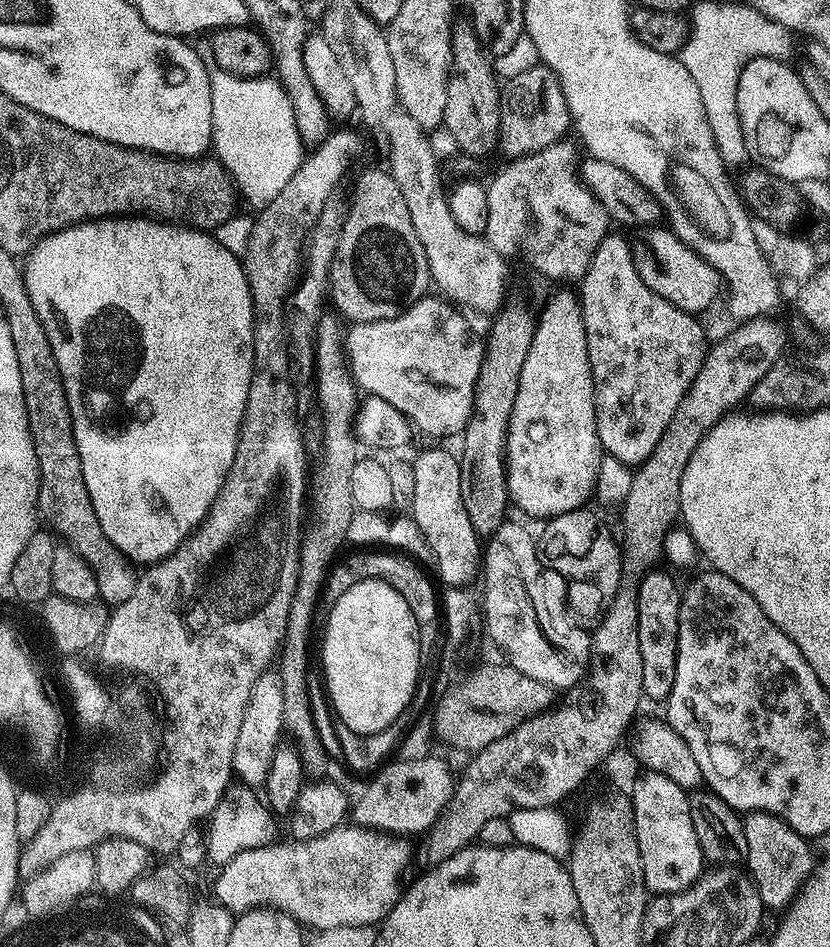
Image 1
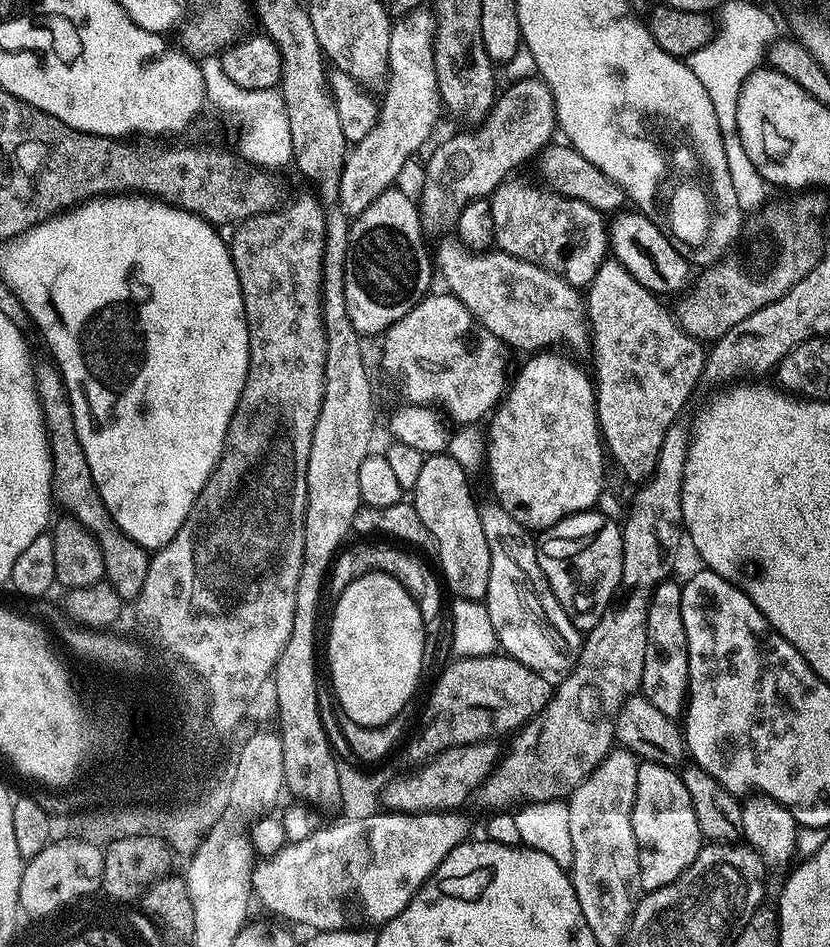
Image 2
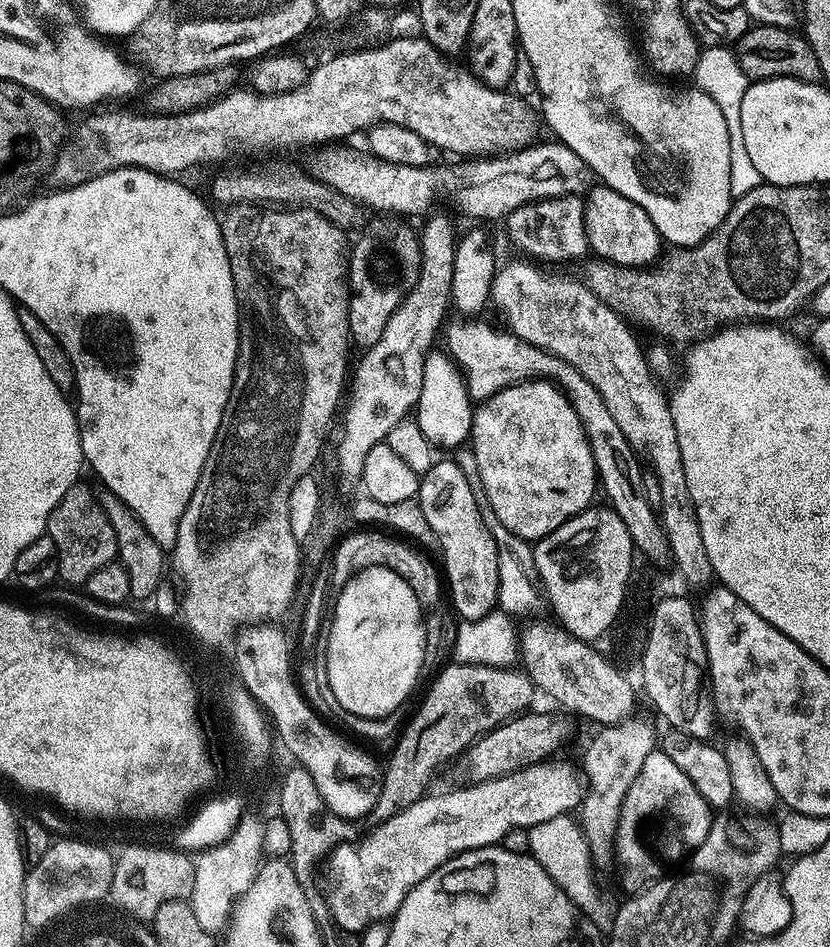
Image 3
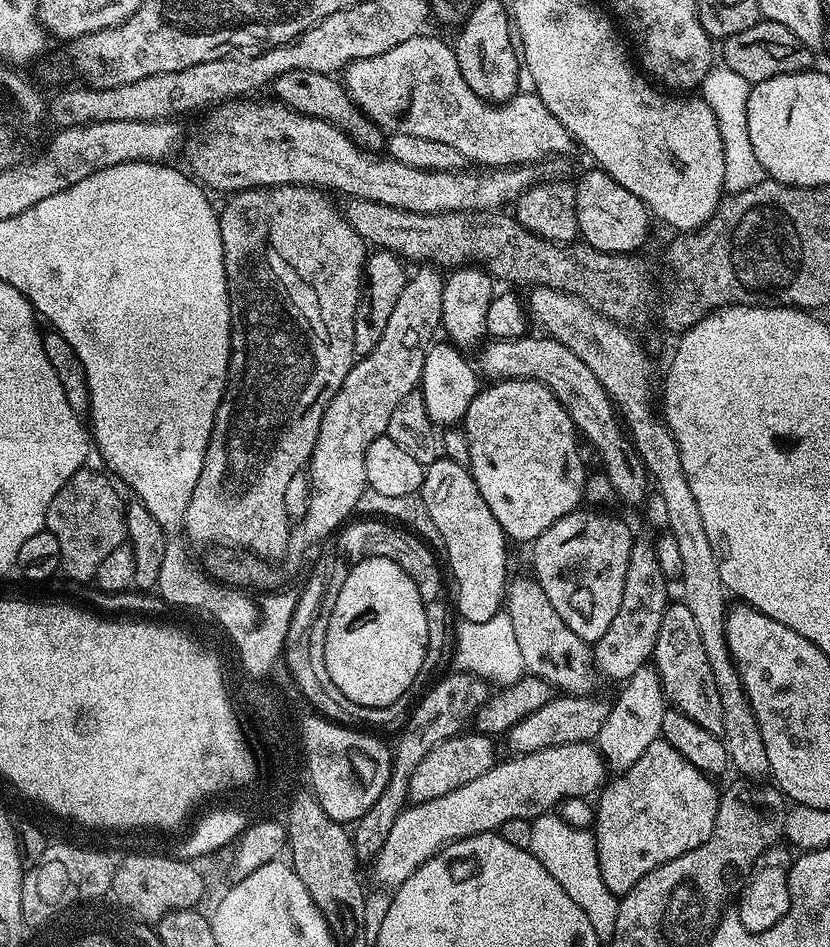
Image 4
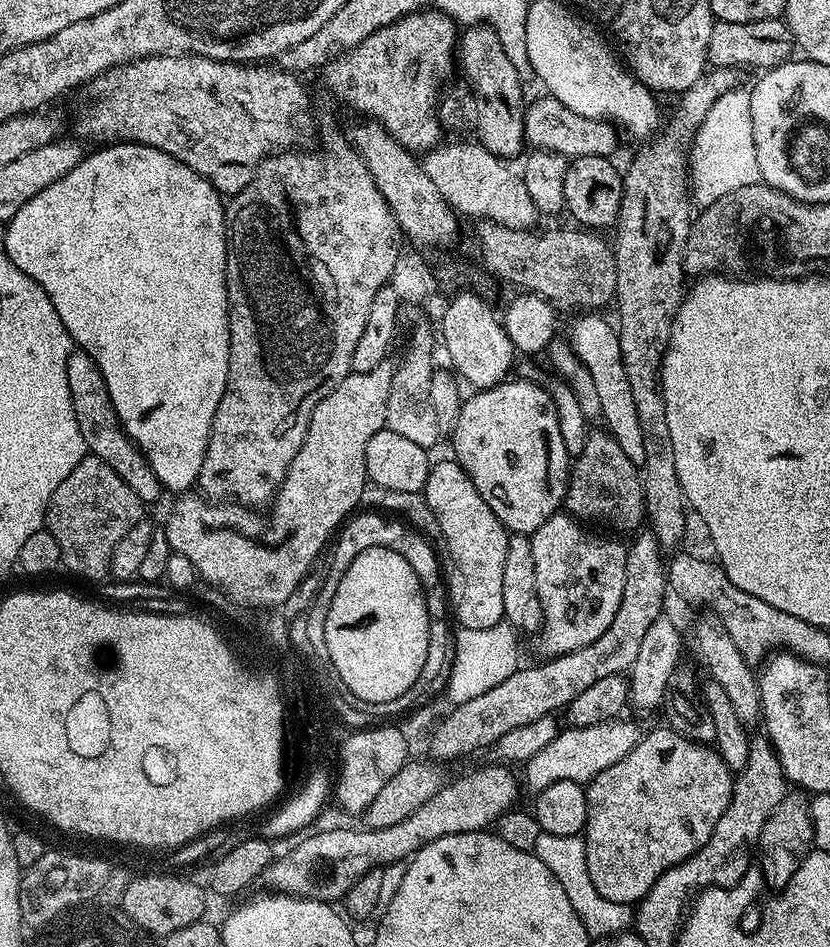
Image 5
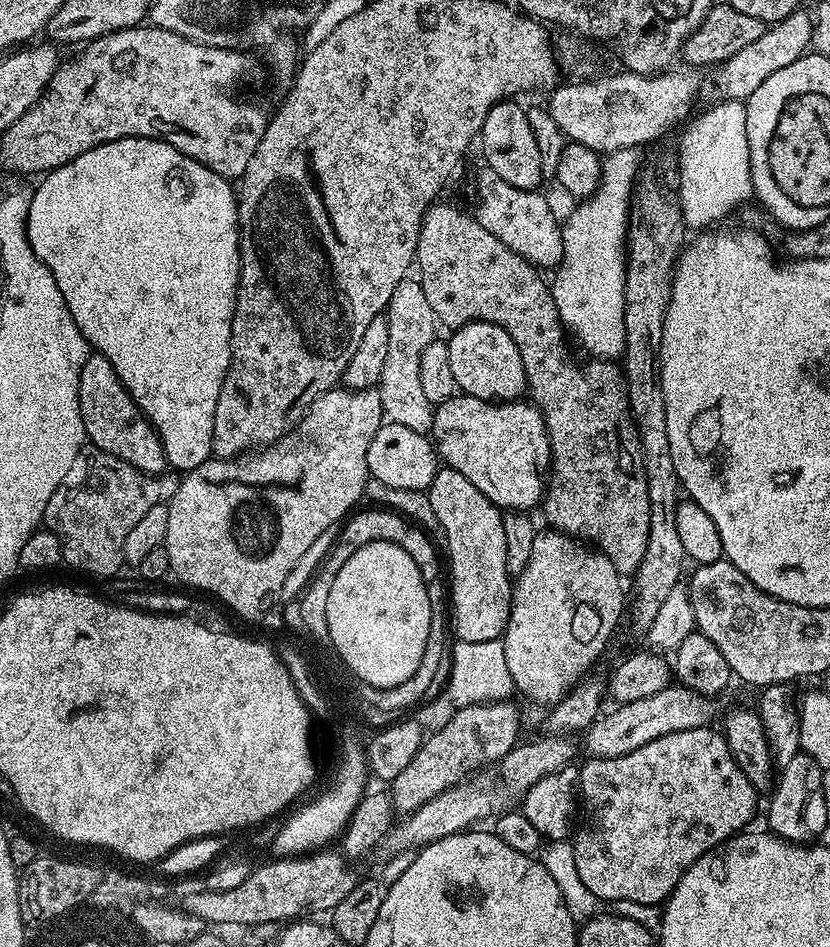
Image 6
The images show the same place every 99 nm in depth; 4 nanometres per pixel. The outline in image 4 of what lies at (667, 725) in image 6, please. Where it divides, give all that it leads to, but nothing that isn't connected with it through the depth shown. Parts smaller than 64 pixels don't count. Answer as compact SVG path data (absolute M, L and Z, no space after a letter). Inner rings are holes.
M592 742L550 746L546 750L516 754L508 759L512 760L501 759L490 770L486 770L482 778L474 778L474 782L466 782L466 786L458 786L458 790L450 790L450 794L442 794L442 798L405 807L400 813L404 818L404 836L416 836L416 848L424 848L420 856L431 858L435 852L439 852L441 848L454 843L455 840L476 836L479 832L496 832L504 822L512 818L533 821L538 816L551 813L570 796L591 797L593 795L591 792L595 793L606 780L604 758L600 754L600 749Z

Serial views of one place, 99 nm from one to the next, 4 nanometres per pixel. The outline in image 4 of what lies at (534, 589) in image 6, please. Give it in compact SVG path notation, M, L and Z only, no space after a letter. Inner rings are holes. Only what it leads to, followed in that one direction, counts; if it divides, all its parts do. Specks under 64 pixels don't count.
M600 510L584 511L558 518L535 540L531 545L532 564L536 567L534 579L546 590L546 598L550 598L550 606L558 610L562 622L578 638L595 642L606 633L621 605L634 533L616 516L603 516Z

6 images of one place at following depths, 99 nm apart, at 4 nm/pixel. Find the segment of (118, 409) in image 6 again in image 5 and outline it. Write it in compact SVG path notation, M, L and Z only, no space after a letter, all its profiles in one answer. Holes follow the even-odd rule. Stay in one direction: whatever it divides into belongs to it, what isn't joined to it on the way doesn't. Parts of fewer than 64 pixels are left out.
M74 350L70 354L66 362L66 386L70 386L70 402L74 406L74 418L78 418L78 430L82 430L85 449L91 455L102 458L102 462L106 462L106 466L110 466L110 470L114 470L114 474L118 474L118 478L122 478L126 486L130 486L130 490L138 494L141 504L151 506L162 495L158 478L154 470L150 470L143 452L124 432L118 414L110 402L106 382L98 366L85 352Z

